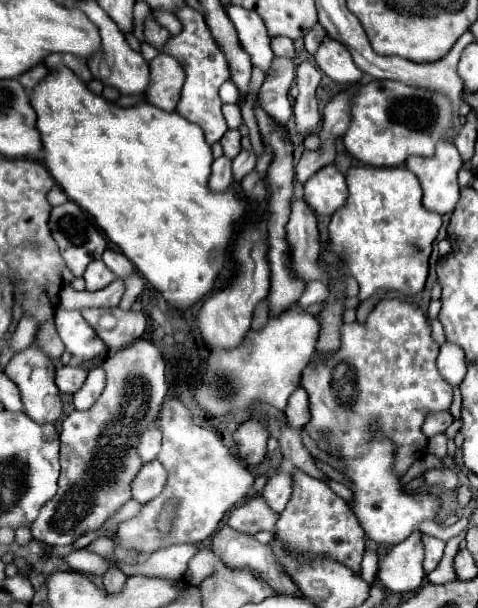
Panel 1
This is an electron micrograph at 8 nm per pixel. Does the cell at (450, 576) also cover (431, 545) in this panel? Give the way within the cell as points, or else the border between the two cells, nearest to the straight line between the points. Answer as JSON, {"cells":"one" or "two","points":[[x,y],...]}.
{"cells":"two","points":[[427,573],[432,572],[432,570],[435,570],[438,567],[440,560],[442,560],[443,558],[445,549],[447,548],[447,542]]}

